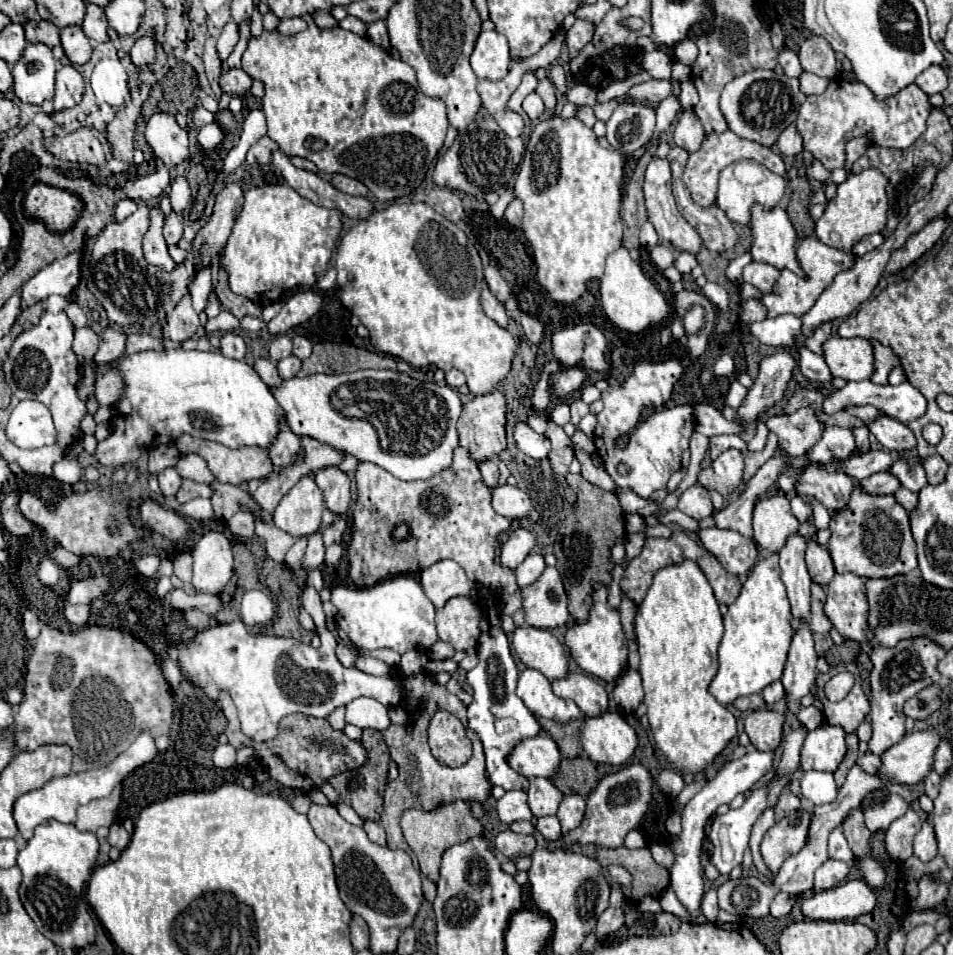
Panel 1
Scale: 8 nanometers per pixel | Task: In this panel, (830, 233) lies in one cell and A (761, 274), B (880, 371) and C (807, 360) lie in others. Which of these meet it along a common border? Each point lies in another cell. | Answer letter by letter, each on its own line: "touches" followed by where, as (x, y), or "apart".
A: apart
B: apart
C: apart

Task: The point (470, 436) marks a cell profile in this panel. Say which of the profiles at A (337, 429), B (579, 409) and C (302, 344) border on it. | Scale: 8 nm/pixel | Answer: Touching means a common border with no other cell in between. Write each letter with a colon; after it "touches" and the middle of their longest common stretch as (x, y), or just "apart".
A: touches (457, 422)
B: apart
C: apart

